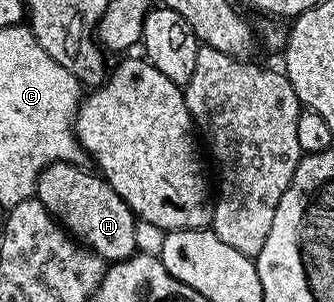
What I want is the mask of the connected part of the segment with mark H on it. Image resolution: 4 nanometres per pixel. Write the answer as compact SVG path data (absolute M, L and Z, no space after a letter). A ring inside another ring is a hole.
M53 163L37 180L35 197L78 244L88 247L106 261L130 259L137 251L135 229L138 220L106 179L85 169L75 163Z

